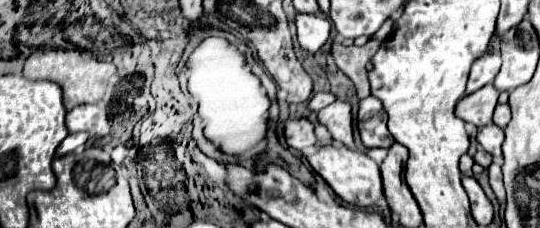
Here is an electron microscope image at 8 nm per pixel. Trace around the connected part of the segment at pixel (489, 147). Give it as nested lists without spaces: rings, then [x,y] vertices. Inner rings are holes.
[[[490,123],[490,125],[486,125],[484,129],[480,129],[480,133],[478,133],[478,143],[494,157],[494,161],[496,161],[498,165],[502,165],[504,131],[502,131],[498,125]]]

